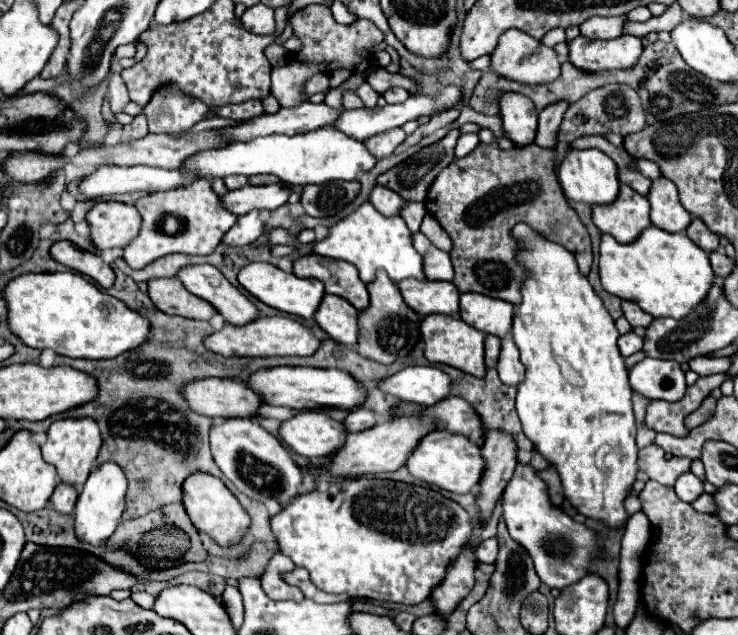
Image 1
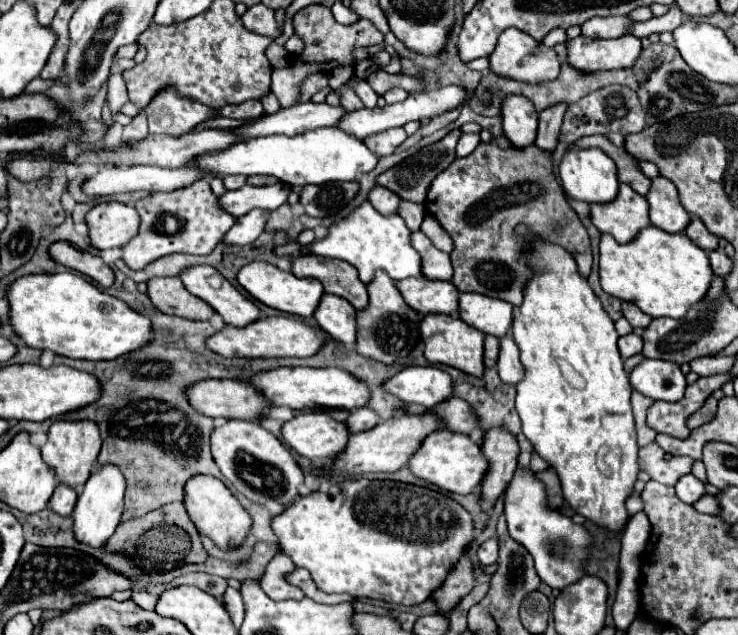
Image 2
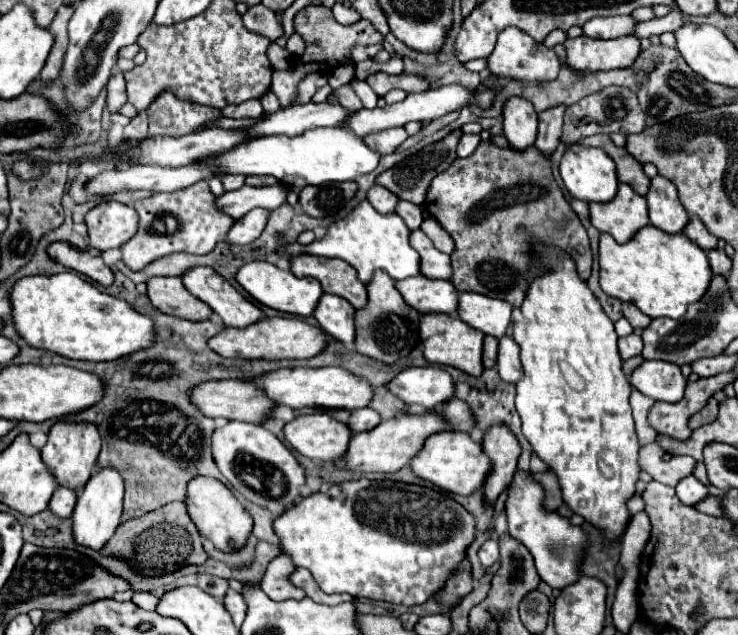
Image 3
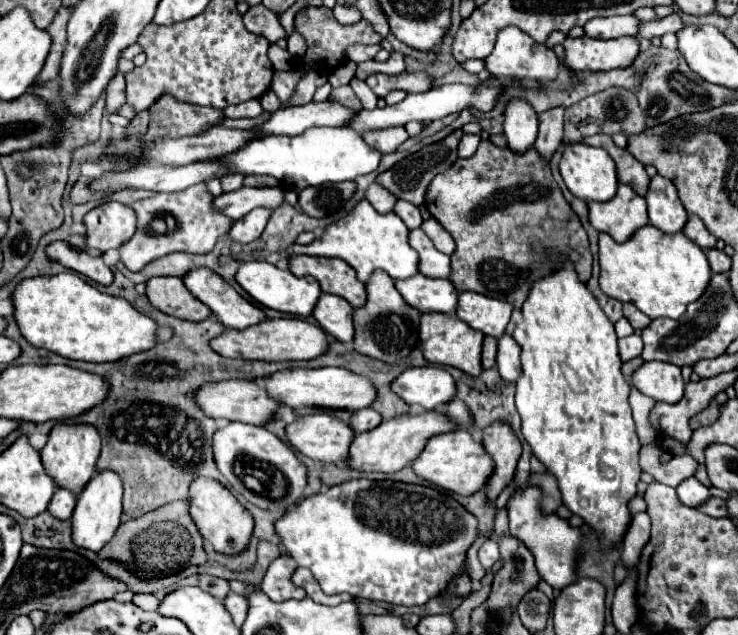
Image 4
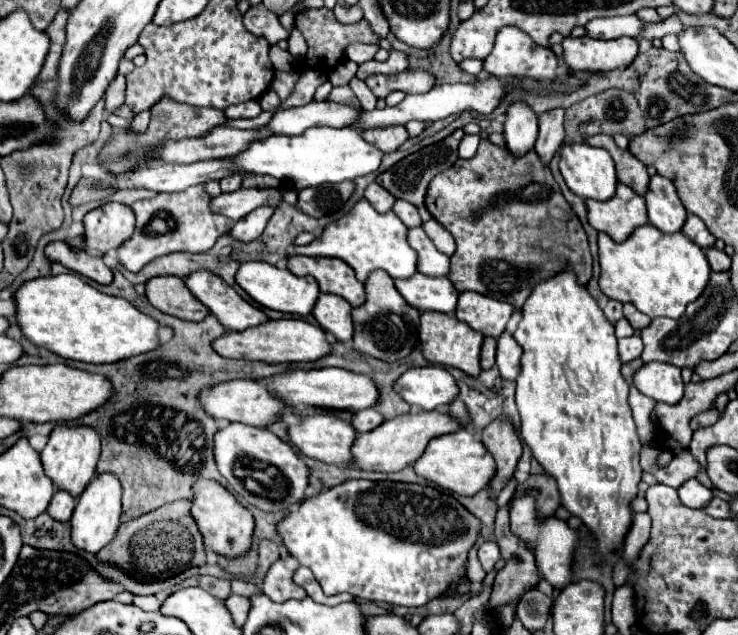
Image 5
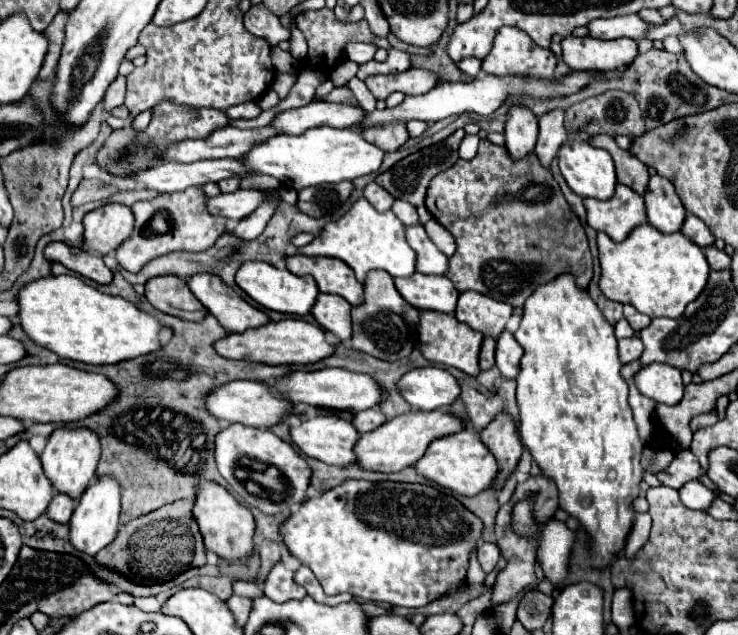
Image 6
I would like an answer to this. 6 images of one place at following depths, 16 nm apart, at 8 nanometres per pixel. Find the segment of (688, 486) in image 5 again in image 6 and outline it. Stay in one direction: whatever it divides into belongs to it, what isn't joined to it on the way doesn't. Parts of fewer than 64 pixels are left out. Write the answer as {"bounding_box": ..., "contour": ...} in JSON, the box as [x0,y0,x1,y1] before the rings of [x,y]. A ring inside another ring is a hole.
{"bounding_box":[678,480,716,512],"contour":[[[696,480],[692,484],[684,484],[684,488],[680,488],[678,492],[680,492],[680,498],[682,498],[686,508],[700,510],[700,512],[706,512],[716,498],[712,490],[708,490],[706,486],[702,486]]]}

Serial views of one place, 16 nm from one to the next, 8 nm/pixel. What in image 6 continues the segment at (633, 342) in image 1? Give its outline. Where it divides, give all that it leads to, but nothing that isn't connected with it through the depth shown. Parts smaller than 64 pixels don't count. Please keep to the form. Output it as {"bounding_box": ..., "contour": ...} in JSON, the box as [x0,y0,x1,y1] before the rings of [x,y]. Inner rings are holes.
{"bounding_box":[618,336,644,364],"contour":[[[638,336],[618,340],[618,354],[620,354],[622,364],[638,360],[642,356],[642,350],[644,350],[644,346],[642,346],[642,340]]]}

